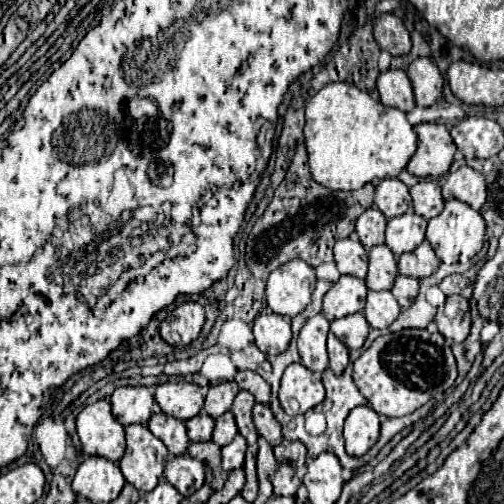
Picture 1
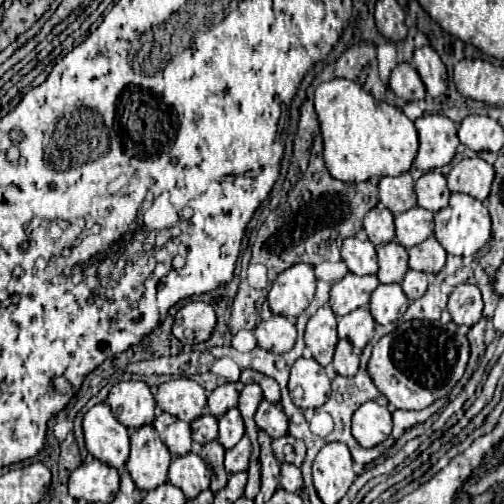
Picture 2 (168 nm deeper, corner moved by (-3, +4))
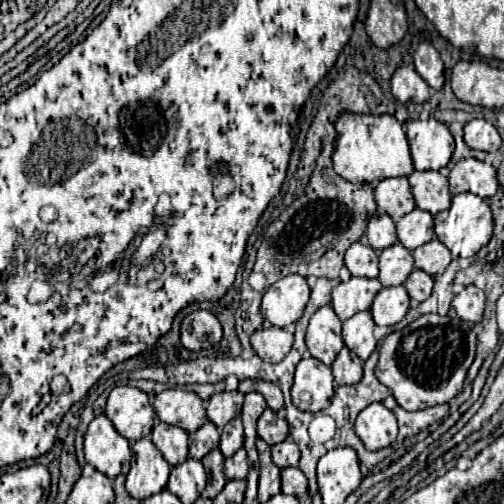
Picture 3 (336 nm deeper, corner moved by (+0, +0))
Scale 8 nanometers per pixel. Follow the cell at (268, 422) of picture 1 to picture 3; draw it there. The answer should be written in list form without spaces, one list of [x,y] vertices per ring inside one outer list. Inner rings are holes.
[[[265,407],[263,415],[257,421],[257,435],[267,445],[275,445],[275,443],[281,443],[287,437],[287,433],[289,433],[289,427],[287,427],[287,421],[283,419],[283,415]]]

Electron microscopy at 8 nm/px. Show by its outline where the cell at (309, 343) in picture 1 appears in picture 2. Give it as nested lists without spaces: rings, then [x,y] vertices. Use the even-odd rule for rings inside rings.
[[[324,305],[310,317],[306,325],[306,333],[304,333],[306,347],[322,367],[332,363],[332,357],[334,357],[334,349],[338,343],[336,323],[338,319],[334,311],[328,305]]]

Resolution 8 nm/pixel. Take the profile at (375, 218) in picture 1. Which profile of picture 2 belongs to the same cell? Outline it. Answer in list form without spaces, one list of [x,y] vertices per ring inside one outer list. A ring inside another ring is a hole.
[[[378,203],[364,217],[364,229],[368,233],[368,239],[374,245],[390,243],[394,239],[394,217],[392,217],[392,213],[382,203]]]

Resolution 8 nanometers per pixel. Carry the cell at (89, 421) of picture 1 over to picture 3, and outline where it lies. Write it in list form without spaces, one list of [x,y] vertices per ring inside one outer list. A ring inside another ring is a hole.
[[[97,415],[87,427],[85,461],[109,479],[115,479],[119,473],[125,475],[129,471],[129,441],[117,433],[113,423],[105,415]]]

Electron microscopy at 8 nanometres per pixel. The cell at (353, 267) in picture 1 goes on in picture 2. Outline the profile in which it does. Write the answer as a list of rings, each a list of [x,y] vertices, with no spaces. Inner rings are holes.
[[[346,239],[342,245],[342,261],[356,275],[372,275],[378,271],[376,249],[368,239]]]

